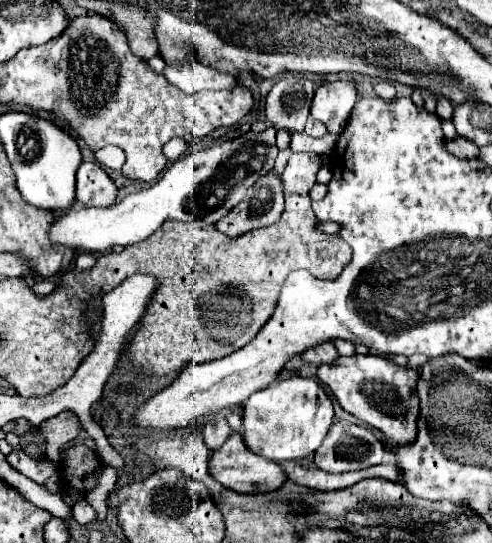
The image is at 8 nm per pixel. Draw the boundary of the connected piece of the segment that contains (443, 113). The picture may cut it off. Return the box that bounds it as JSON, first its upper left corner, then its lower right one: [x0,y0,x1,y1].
[436,97,453,120]

